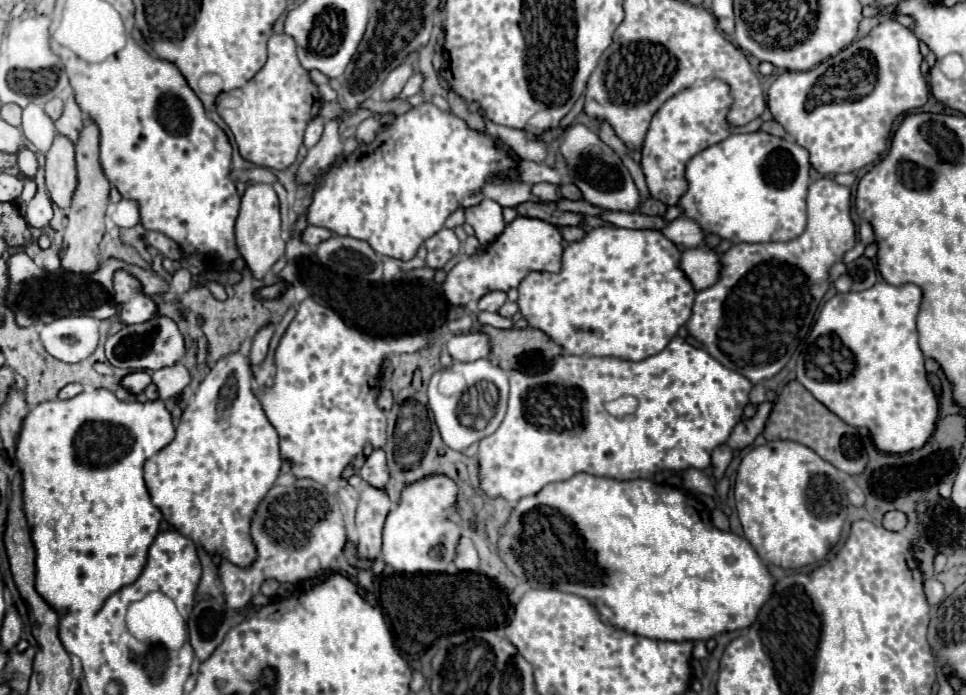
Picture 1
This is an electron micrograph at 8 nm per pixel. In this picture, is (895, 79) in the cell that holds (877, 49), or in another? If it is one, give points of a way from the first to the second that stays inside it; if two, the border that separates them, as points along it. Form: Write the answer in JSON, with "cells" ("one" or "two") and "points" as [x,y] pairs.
{"cells":"one","points":[[884,66]]}

